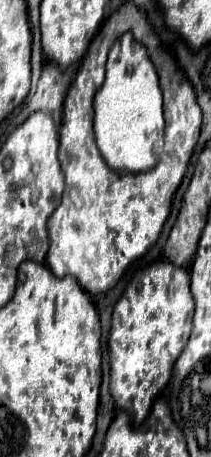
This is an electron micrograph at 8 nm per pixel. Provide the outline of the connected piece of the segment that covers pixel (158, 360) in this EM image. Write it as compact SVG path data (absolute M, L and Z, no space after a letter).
M156 261L144 271L136 273L130 283L126 285L122 297L114 305L112 313L112 327L110 327L110 337L108 337L108 347L110 347L110 393L120 409L124 409L134 425L140 425L144 417L148 417L152 401L156 395L166 387L172 365L176 357L182 353L190 329L192 329L192 313L194 313L194 301L192 293L188 289L188 269L186 267L176 267L170 261Z

